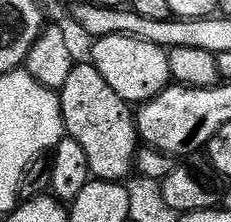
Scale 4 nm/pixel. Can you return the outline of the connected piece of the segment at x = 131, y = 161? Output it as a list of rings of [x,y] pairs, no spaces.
[[[74,63],[59,91],[65,133],[72,141],[79,143],[85,165],[96,180],[124,182],[125,176],[134,172],[139,148],[134,110],[130,102],[111,91],[107,79],[99,75],[92,63],[84,64]]]

